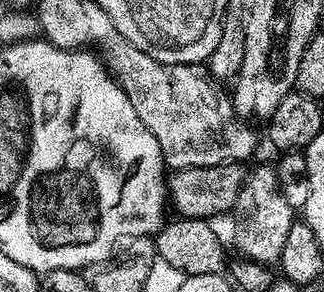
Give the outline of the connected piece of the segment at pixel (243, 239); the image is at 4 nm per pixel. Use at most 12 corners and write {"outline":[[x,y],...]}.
{"outline":[[270,165],[248,173],[233,214],[249,262],[278,263],[293,221]]}

